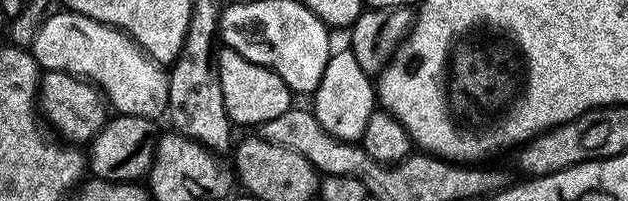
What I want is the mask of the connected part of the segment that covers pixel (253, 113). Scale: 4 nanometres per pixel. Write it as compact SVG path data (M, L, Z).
M223 48L217 54L217 69L225 112L236 127L258 128L276 116L281 116L281 112L292 109L293 92L287 87L285 80L281 80L281 76L277 76L277 72L267 66L253 64L253 60L245 60L245 56L237 51Z

